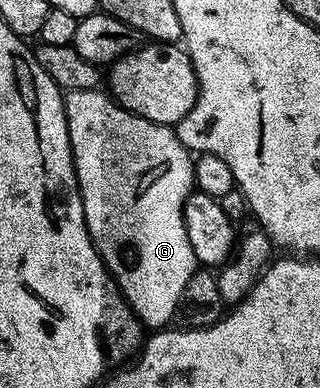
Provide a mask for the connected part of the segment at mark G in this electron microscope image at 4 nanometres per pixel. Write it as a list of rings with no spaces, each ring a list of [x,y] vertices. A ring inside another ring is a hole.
[[[88,88],[68,90],[65,117],[69,145],[73,151],[73,168],[81,190],[87,230],[101,261],[108,268],[120,295],[142,325],[165,326],[178,311],[188,282],[199,265],[187,238],[183,210],[185,200],[194,191],[193,161],[176,131],[168,124],[156,124],[121,107],[108,91]]]

